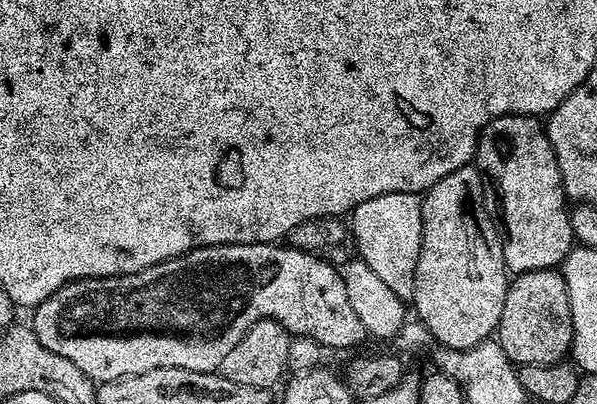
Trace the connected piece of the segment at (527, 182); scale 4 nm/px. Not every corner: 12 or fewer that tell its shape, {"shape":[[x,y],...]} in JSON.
{"shape":[[511,113],[476,140],[496,188],[509,274],[574,247],[541,118]]}

